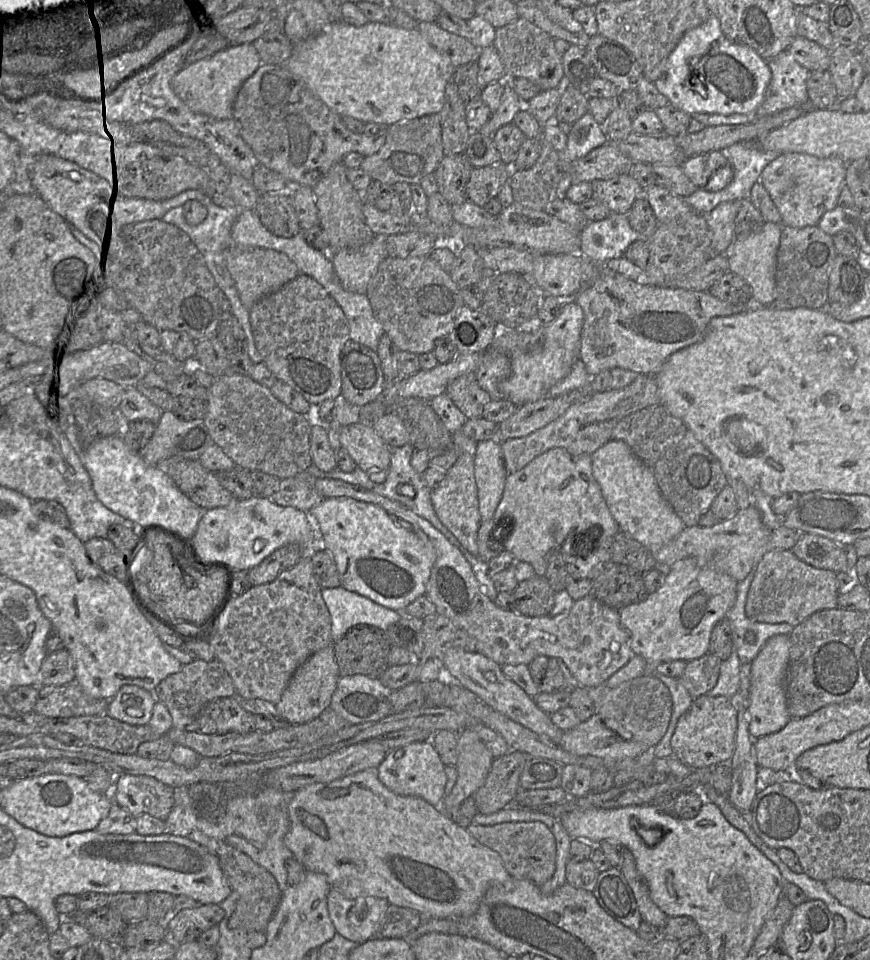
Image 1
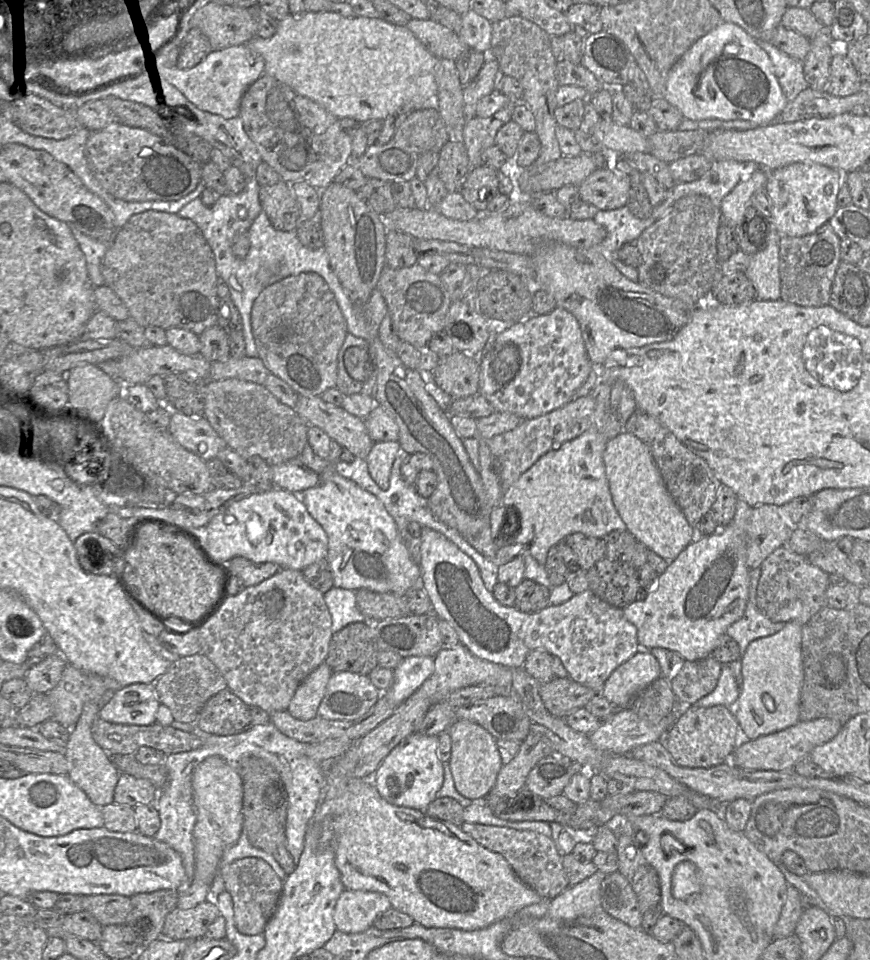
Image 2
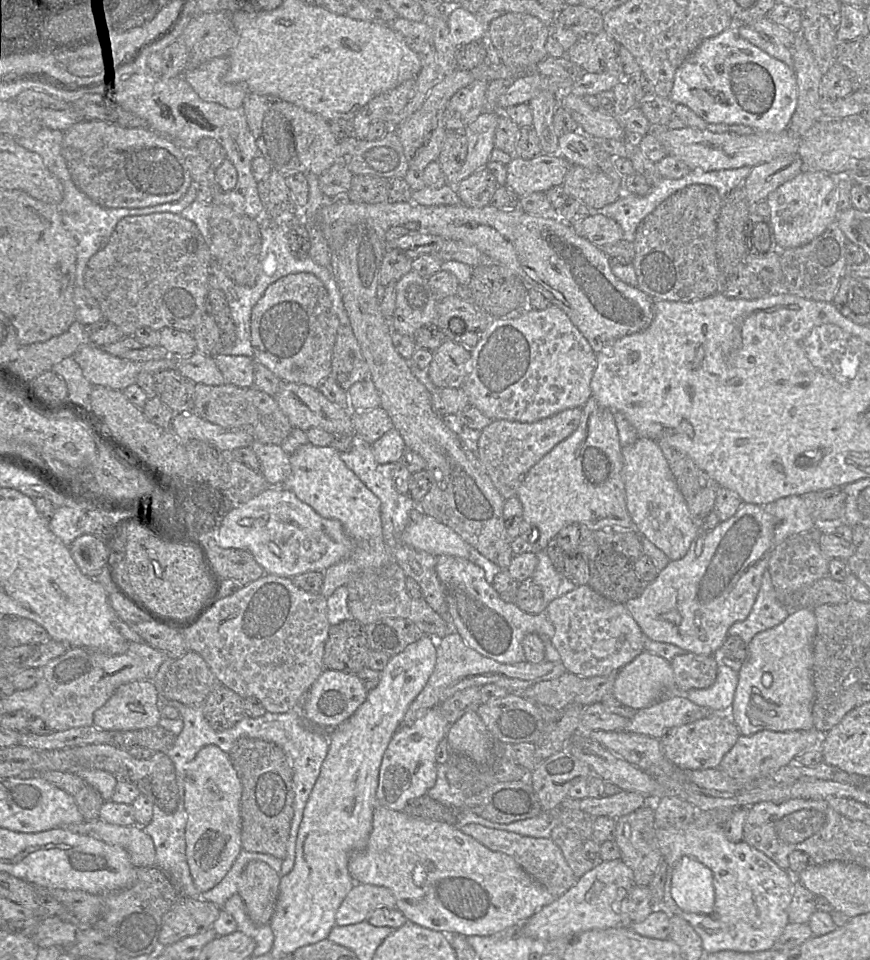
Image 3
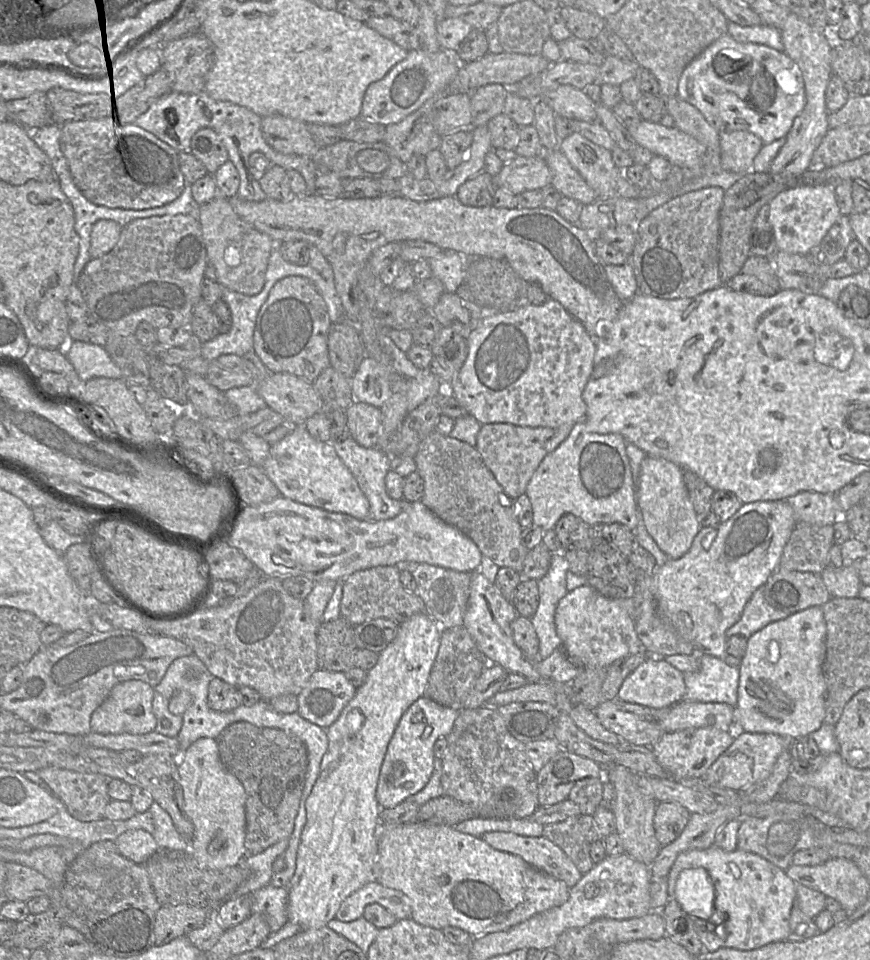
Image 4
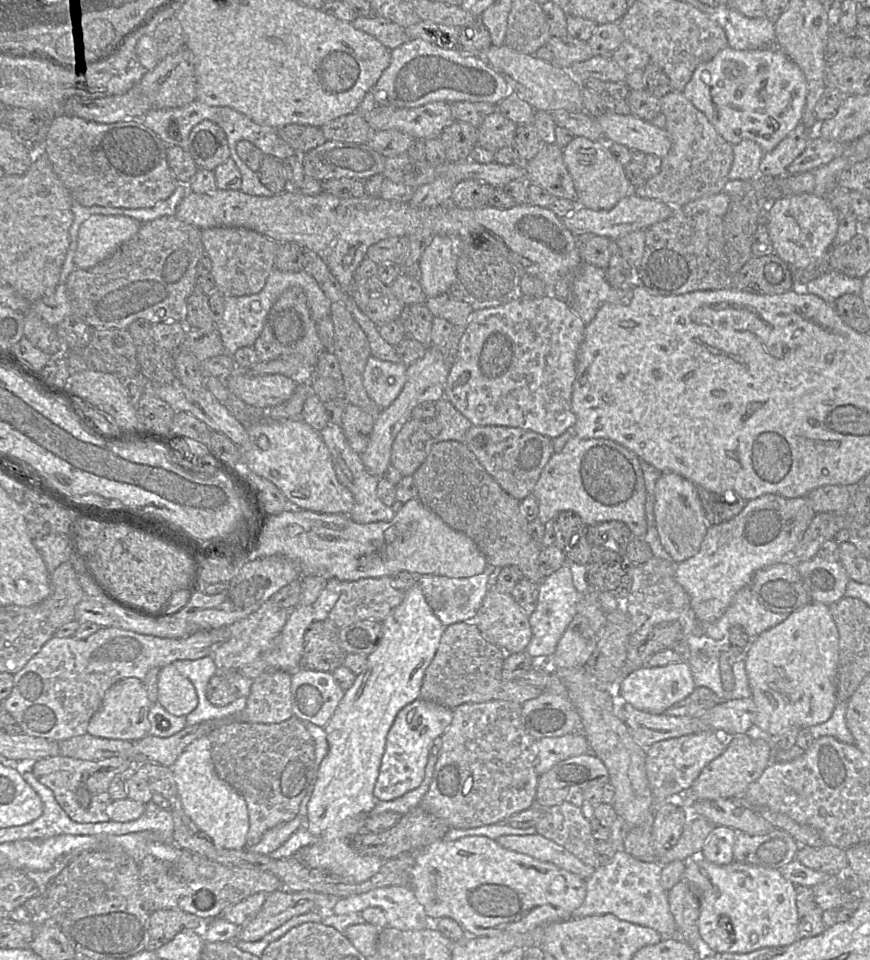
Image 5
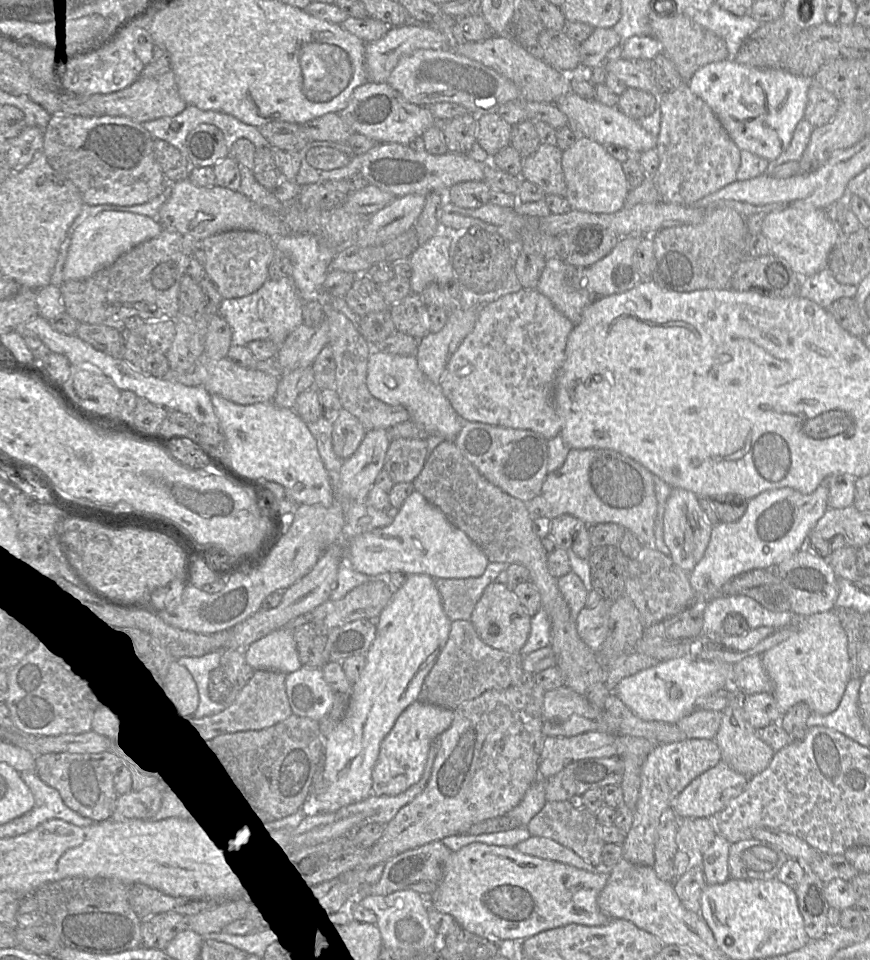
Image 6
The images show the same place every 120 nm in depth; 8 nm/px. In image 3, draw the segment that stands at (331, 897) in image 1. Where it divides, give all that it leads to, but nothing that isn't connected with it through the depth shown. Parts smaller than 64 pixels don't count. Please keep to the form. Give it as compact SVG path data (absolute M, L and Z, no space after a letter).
M355 884L336 912L336 924L347 926L367 921L377 908L396 908L392 892L381 886Z

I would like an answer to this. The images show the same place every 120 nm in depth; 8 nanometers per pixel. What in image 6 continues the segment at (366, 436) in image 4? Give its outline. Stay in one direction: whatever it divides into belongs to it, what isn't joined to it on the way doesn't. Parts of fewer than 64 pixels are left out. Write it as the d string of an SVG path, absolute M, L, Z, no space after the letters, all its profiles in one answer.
M342 408L333 418L332 444L336 455L345 460L352 456L367 430L349 411Z

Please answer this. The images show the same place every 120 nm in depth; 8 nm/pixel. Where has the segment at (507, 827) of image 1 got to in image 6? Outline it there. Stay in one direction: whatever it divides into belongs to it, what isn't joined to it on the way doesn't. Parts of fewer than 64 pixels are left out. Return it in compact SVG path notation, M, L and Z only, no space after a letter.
M531 835L528 839L519 842L515 848L524 854L566 863L590 872L604 869L591 865L570 848L546 837Z

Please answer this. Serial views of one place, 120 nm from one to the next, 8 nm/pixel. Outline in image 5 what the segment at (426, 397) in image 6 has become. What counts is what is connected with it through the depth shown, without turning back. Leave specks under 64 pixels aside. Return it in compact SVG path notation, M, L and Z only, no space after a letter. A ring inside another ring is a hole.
M370 355L367 359L363 372L363 386L369 397L379 406L380 409L388 407L400 394L406 382L407 366L404 363L393 363L382 361ZM393 377L394 383L389 384L388 378Z

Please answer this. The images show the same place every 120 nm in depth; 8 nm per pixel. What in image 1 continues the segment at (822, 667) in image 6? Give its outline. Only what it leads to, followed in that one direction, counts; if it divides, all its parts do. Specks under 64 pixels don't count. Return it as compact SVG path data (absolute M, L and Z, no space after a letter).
M780 634L769 638L751 662L748 715L748 732L753 739L780 731L790 721L785 693L785 676L789 660L789 635Z

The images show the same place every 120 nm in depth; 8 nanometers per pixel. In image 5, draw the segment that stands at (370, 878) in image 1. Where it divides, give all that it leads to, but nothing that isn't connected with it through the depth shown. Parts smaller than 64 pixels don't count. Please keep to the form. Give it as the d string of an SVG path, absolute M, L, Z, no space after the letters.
M467 836L454 841L441 839L416 851L410 887L432 922L443 917L451 918L457 921L469 936L497 936L511 932L527 932L550 922L568 919L572 912L583 903L586 896L585 879L551 862L543 862L529 855L506 849L500 846L496 840L486 836Z

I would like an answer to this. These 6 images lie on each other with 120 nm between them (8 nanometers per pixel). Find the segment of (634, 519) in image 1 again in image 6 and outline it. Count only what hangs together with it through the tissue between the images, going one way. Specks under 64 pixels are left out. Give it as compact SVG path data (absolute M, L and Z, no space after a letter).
M672 488L663 518L663 536L673 562L689 573L702 559L710 540L712 526L704 516L699 497L682 488Z

